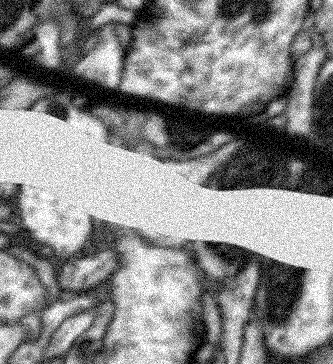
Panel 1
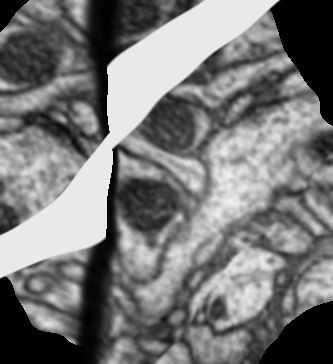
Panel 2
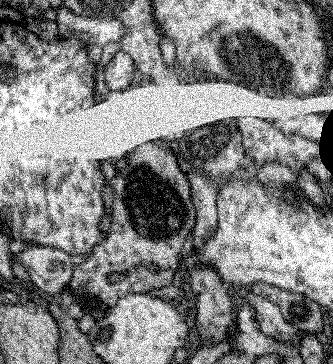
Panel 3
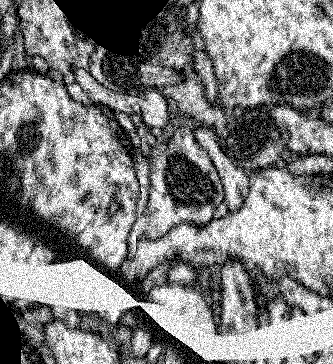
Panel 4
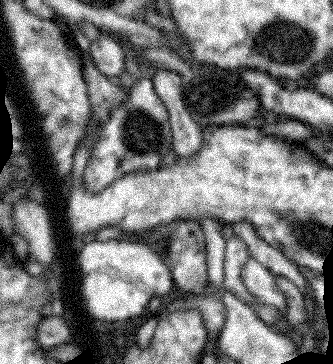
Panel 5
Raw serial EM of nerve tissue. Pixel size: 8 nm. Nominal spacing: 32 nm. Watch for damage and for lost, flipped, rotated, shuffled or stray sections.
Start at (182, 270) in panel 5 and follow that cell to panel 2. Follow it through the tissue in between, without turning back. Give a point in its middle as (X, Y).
(288, 237)

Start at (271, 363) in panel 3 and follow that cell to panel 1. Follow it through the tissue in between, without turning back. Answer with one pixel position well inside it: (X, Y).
(33, 328)

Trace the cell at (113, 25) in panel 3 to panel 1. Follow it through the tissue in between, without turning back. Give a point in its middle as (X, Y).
(299, 99)

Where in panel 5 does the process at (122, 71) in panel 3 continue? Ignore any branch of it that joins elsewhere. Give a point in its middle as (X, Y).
(107, 52)

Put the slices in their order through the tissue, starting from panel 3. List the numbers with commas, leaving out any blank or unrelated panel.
3, 1, 4, 2, 5

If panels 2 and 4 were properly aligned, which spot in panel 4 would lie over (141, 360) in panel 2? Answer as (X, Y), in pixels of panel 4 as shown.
(125, 357)

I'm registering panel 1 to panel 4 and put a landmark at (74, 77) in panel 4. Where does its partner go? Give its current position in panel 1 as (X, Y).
(315, 39)

